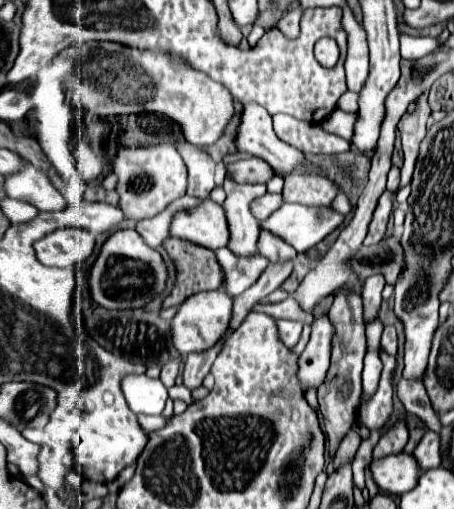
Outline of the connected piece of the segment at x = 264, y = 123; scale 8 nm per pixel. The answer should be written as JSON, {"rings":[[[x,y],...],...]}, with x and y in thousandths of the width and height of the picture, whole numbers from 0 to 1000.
{"rings":[[[553,200],[535,204],[531,216],[531,240],[522,248],[522,267],[518,267],[518,287],[526,299],[548,299],[584,318],[593,318],[601,330],[641,342],[645,326],[659,318],[672,318],[676,330],[694,342],[707,342],[694,326],[685,326],[659,295],[645,287],[619,279],[606,259],[597,255],[597,228],[579,208]]]}

